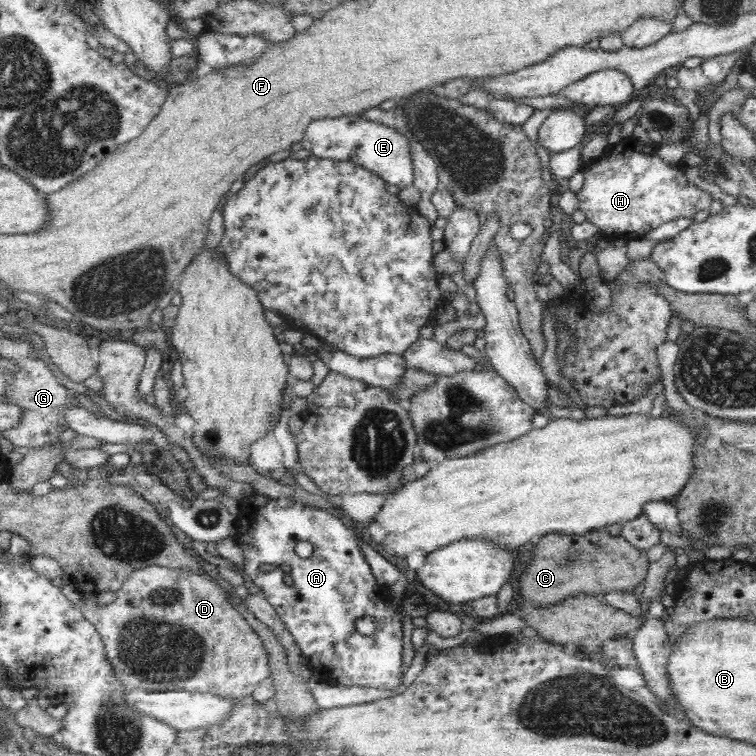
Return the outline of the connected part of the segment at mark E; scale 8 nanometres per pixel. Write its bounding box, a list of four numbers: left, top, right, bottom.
[301,114,415,190]

